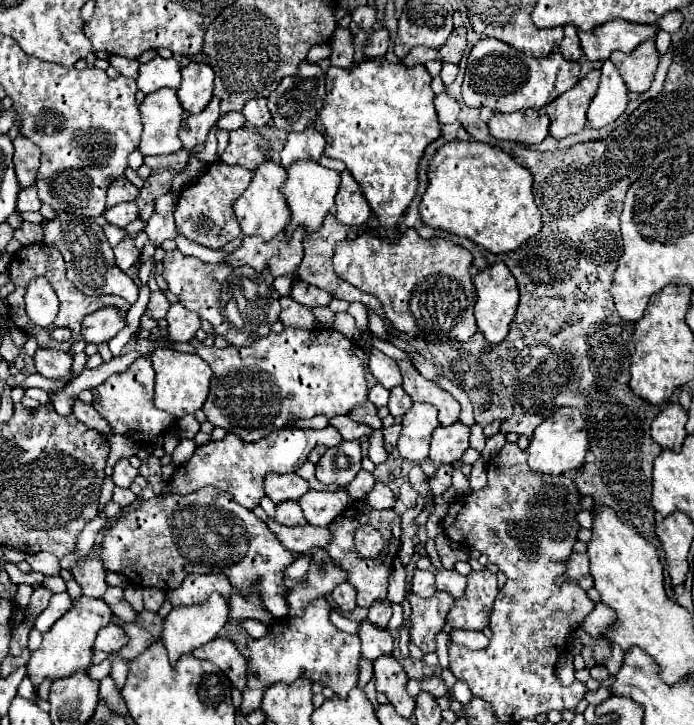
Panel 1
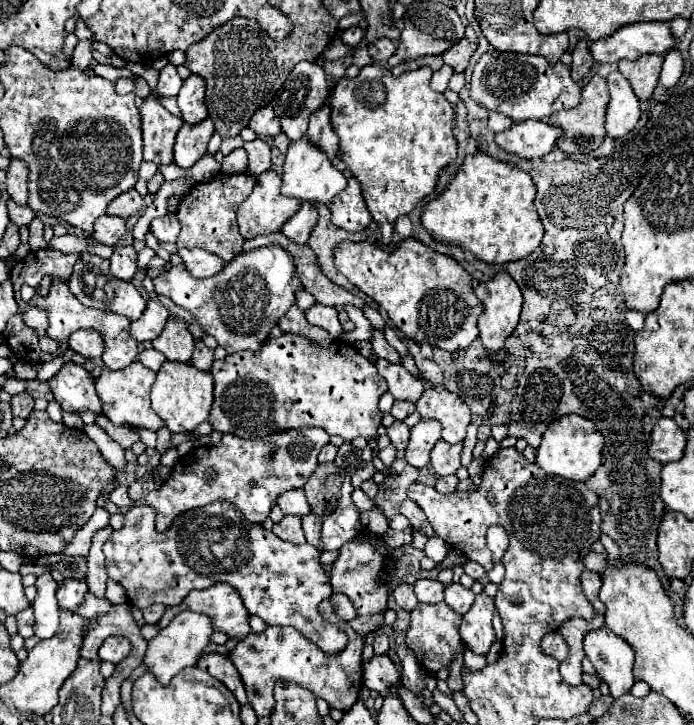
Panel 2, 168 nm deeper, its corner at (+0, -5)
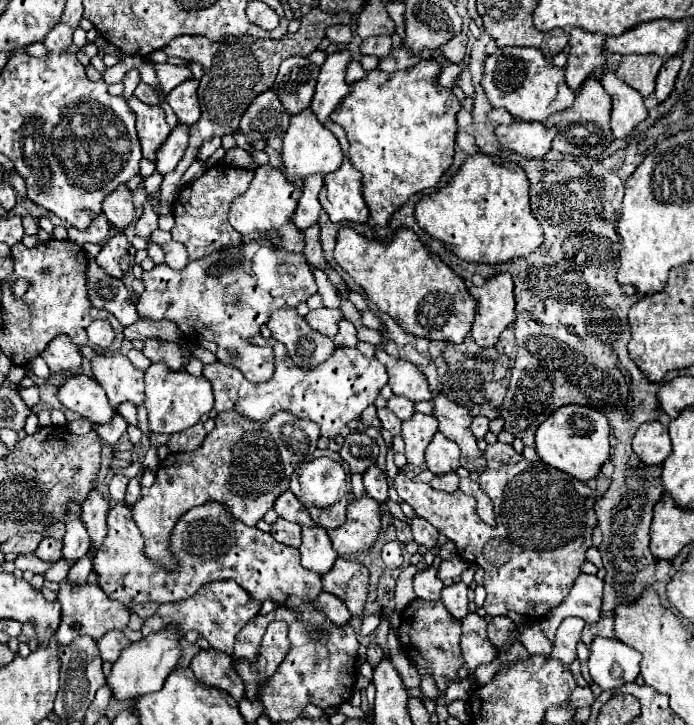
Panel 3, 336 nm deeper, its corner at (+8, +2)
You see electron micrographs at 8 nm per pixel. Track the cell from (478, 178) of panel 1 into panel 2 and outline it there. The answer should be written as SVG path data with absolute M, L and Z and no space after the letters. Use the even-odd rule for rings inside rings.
M486 153L468 155L446 191L424 207L422 225L436 241L456 243L484 263L502 265L518 261L538 249L544 237L534 195L534 181L526 171L500 163Z

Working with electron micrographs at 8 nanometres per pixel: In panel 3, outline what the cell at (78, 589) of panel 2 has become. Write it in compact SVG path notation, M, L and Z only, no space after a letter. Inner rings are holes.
M70 504L66 516L66 536L64 536L62 558L68 564L76 564L88 552L88 532L84 532L84 524L80 524L80 506Z

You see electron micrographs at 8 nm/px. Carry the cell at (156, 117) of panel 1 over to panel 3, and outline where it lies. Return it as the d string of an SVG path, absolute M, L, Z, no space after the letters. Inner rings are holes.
M132 96L128 100L128 104L130 104L132 112L136 114L136 130L138 130L144 158L156 160L156 150L162 146L162 142L170 134L170 126L166 124L164 110L160 106L144 104L144 102L136 100L136 96Z

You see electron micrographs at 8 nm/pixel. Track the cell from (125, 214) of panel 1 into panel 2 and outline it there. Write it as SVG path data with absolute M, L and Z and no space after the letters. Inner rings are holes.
M102 215L102 217L96 221L96 225L94 225L94 237L96 237L96 241L100 241L102 245L114 247L124 233L126 233L126 221L120 219L120 217Z

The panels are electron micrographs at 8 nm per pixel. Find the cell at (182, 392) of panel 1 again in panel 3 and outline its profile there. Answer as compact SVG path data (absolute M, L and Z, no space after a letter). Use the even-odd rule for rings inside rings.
M164 362L152 364L146 374L146 408L148 408L148 420L152 432L164 432L174 434L182 432L202 420L204 414L208 414L214 406L212 386L204 376L192 376L186 370L170 370Z

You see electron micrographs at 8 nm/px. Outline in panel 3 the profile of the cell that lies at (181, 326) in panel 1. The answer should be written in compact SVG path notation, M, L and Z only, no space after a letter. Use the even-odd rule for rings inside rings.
M148 338L144 342L144 350L142 352L152 362L164 362L172 370L180 370L182 368L182 350L180 350L180 346L176 342Z

